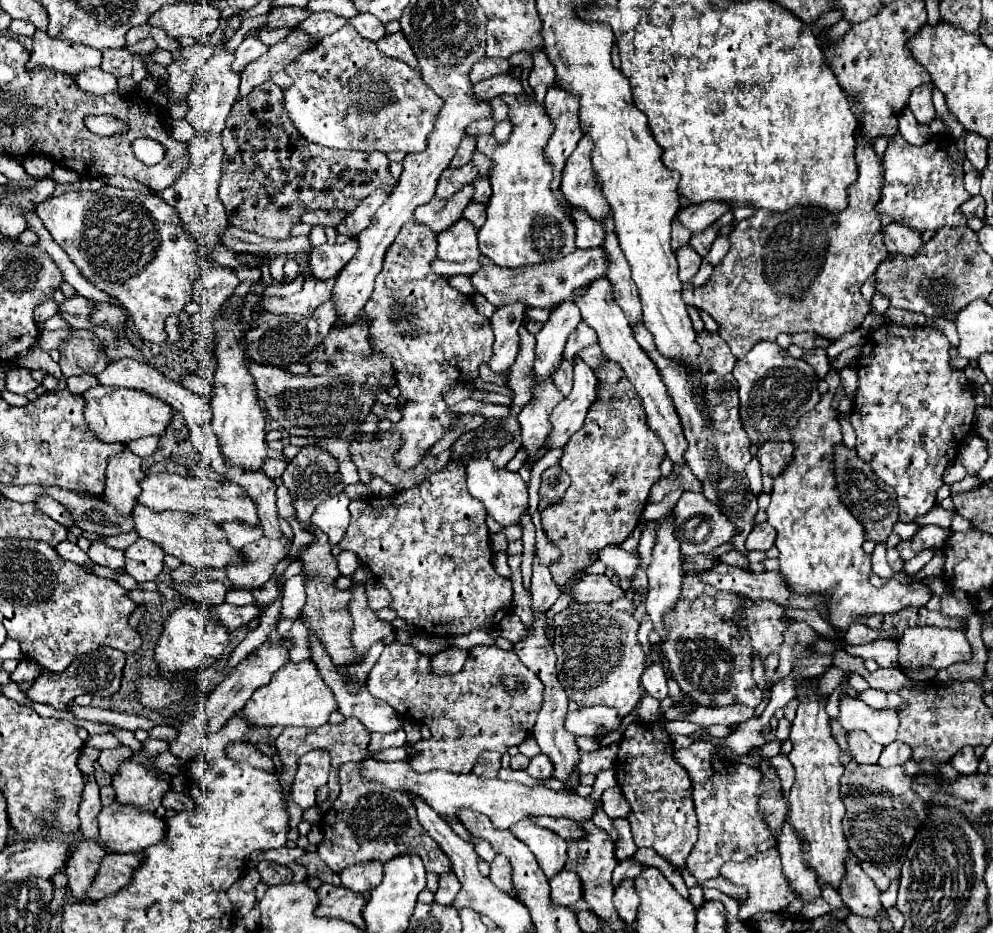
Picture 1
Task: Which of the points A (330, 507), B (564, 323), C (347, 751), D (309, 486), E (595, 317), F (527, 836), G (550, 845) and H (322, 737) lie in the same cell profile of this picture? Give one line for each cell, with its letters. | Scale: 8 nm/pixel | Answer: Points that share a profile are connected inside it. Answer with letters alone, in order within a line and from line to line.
A
B
C H
D
E
F G

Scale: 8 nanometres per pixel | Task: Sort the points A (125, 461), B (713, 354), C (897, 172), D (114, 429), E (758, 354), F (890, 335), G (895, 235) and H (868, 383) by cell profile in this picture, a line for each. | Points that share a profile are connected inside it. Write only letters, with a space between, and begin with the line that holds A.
A
B
C
D
E
F H
G

